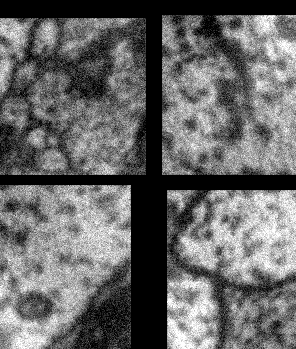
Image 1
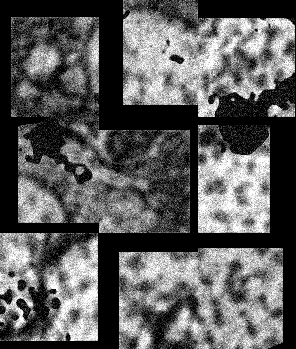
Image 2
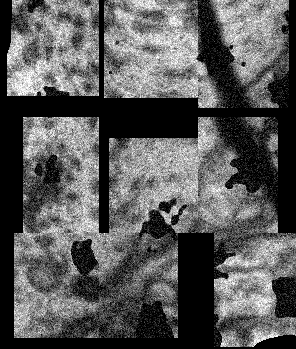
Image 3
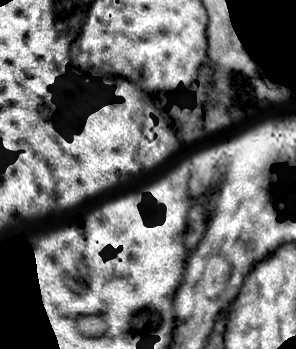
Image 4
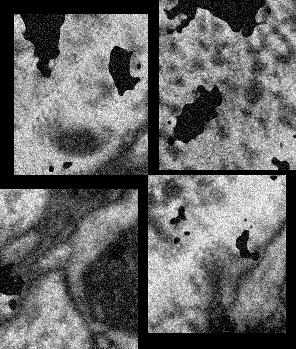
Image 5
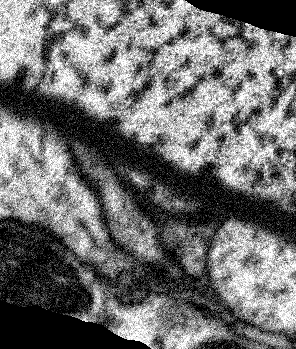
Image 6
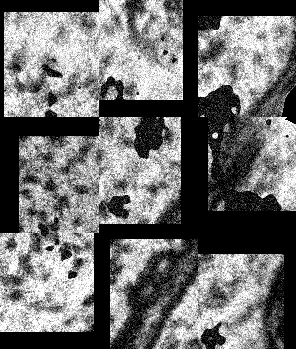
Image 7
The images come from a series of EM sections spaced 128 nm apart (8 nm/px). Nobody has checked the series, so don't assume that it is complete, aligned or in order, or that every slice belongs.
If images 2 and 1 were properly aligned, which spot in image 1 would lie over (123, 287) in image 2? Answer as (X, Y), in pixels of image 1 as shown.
(244, 116)

